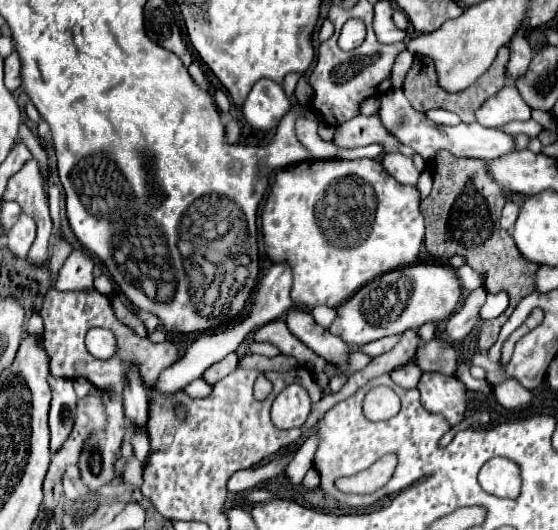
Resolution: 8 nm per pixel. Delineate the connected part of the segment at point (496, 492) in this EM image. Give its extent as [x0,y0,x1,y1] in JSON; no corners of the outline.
[479,458,521,498]

